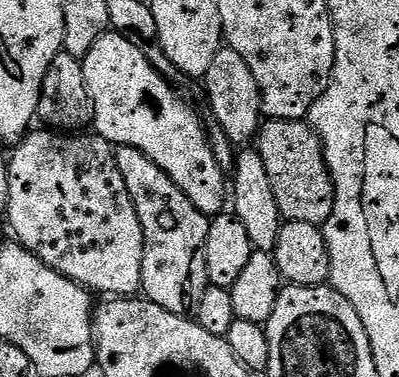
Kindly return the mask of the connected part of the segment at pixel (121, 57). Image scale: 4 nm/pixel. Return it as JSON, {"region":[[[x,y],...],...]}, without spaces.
{"region":[[[116,34],[101,36],[99,42],[95,42],[95,46],[91,46],[89,53],[83,57],[82,68],[93,103],[91,124],[96,135],[114,146],[134,148],[147,154],[147,158],[151,158],[151,162],[155,162],[155,166],[159,166],[159,170],[163,170],[167,178],[171,178],[171,182],[175,182],[175,186],[179,186],[179,190],[191,198],[204,216],[212,218],[218,215],[224,209],[221,207],[227,204],[226,169],[213,153],[213,141],[210,133],[205,133],[204,122],[197,117],[196,110],[173,89],[174,85],[158,74],[155,66],[151,66],[149,59],[132,42]]]}

